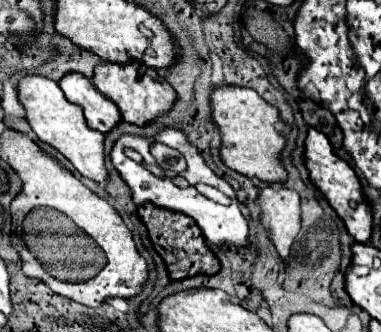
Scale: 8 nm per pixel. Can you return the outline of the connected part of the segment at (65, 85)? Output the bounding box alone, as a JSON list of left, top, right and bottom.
[59,74,121,132]

